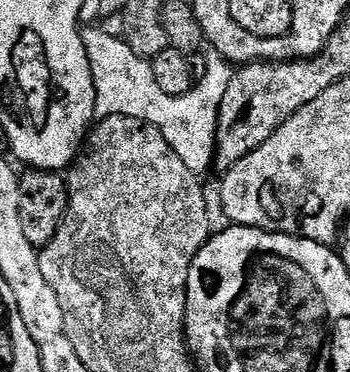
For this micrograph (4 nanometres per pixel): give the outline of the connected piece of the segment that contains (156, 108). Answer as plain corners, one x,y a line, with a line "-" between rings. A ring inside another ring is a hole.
97,27
81,31
81,44
89,58
95,94
94,116
98,120
111,116
127,116
159,129
172,151
187,165
190,172
203,175
215,161
218,111
223,96
233,79
234,68
209,41
202,40
198,46
207,76
198,81
185,95
163,92
155,81
152,64
138,55
124,38
116,39

